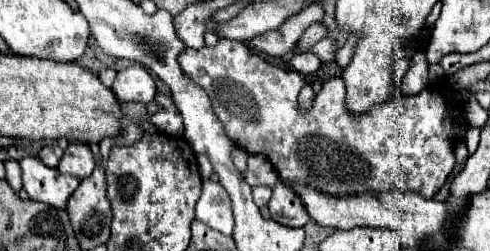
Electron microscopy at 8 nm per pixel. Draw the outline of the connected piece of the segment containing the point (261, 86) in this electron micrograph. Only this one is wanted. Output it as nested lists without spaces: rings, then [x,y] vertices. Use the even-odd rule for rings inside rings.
[[[219,39],[217,47],[203,47],[199,51],[185,47],[185,51],[179,53],[177,63],[181,65],[185,77],[189,77],[209,95],[213,113],[223,123],[227,137],[235,145],[241,145],[247,153],[263,153],[271,161],[279,177],[285,177],[289,181],[313,185],[333,195],[399,189],[415,191],[425,199],[433,199],[433,195],[443,187],[455,167],[455,149],[447,141],[443,129],[445,103],[429,89],[423,89],[421,93],[405,97],[401,101],[385,101],[381,105],[373,105],[365,115],[353,119],[347,113],[337,113],[337,107],[345,107],[343,79],[325,81],[321,93],[315,95],[313,109],[309,113],[301,113],[297,109],[297,95],[305,85],[305,79],[291,69],[281,69],[263,61],[259,55],[247,51],[247,47],[239,41]],[[353,157],[363,165],[363,169],[351,167]]]

